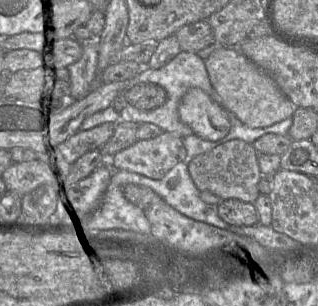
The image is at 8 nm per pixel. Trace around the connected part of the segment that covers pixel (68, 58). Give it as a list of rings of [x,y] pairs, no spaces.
[[[75,37],[64,38],[48,43],[38,51],[41,65],[56,69],[70,68],[83,55],[83,44]]]

